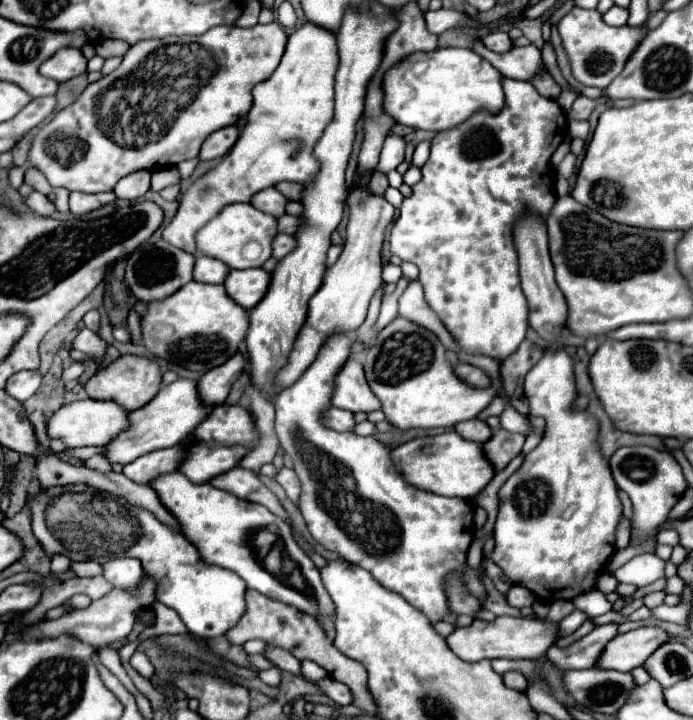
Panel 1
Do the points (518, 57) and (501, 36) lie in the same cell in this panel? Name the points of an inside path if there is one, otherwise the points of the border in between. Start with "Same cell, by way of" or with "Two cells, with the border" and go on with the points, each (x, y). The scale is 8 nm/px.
Two cells, with the border (481, 39), (484, 42), (484, 45), (490, 51), (499, 54), (506, 54), (508, 53), (508, 51), (510, 51), (510, 49), (513, 49), (515, 46)

